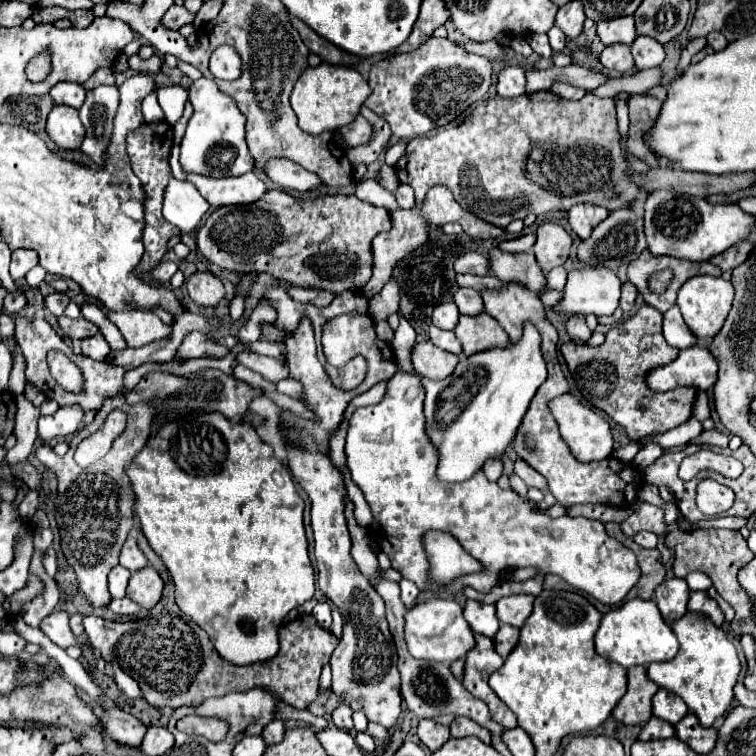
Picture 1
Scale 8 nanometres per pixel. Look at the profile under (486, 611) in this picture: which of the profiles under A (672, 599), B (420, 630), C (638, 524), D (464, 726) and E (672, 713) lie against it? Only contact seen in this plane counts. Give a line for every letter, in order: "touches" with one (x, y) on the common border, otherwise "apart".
A: apart
B: touches (467, 622)
C: apart
D: apart
E: apart

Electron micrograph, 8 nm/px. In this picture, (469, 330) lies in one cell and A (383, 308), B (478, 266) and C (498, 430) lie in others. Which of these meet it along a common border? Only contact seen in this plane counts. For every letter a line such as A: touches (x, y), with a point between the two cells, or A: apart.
A: apart
B: apart
C: touches (485, 350)

